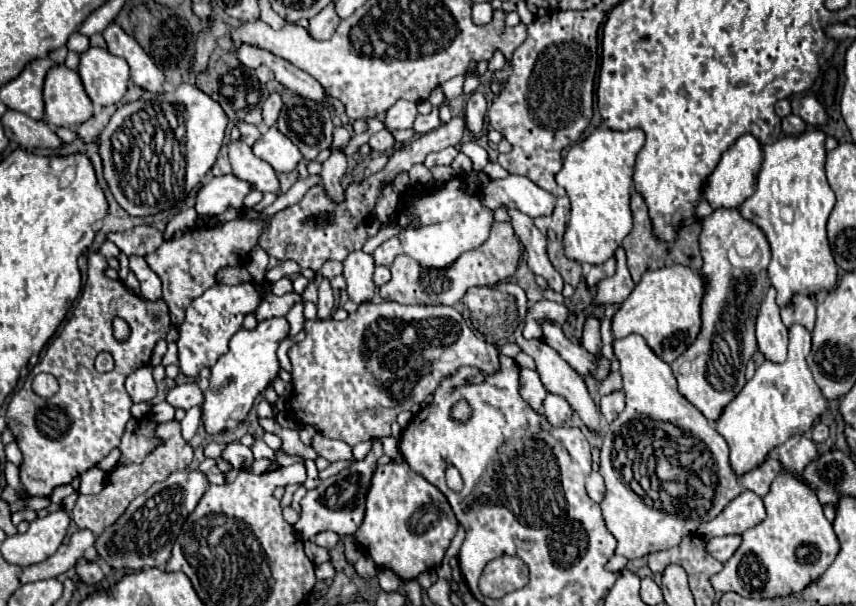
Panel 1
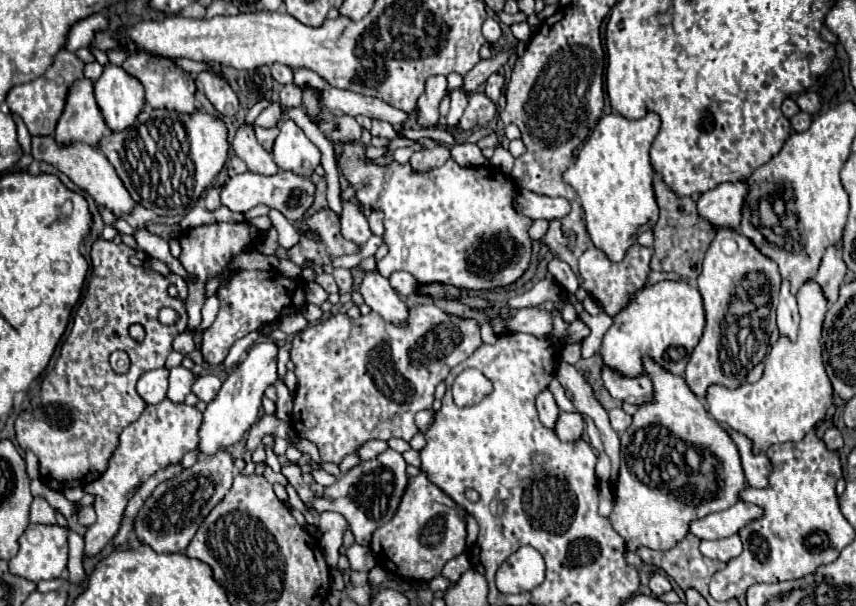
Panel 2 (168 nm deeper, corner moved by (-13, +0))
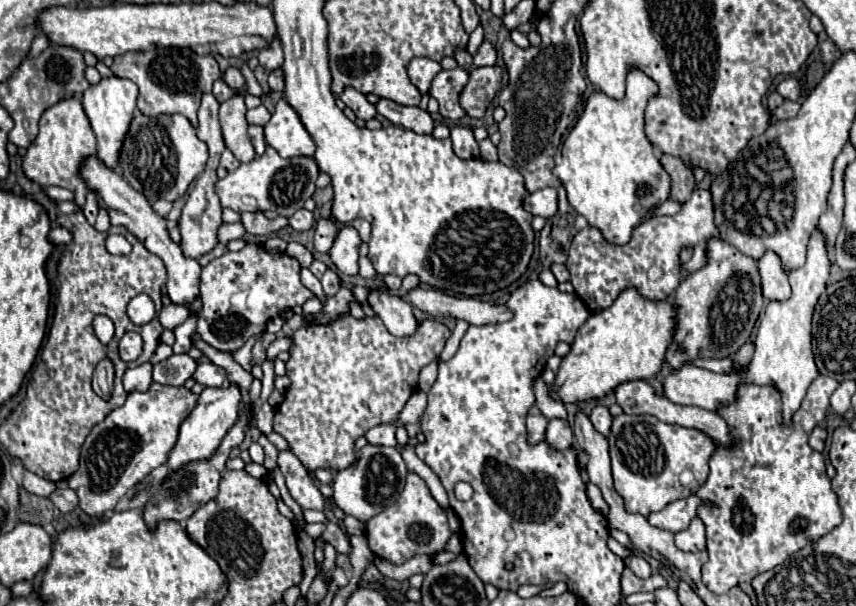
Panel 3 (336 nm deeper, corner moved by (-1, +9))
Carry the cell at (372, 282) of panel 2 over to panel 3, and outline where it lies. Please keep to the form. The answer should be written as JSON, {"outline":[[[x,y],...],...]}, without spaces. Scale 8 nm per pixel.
{"outline":[[[372,293],[368,297],[368,303],[372,305],[372,309],[376,311],[376,315],[382,319],[382,323],[386,325],[386,329],[392,335],[408,337],[416,331],[418,321],[412,313],[412,307],[406,301],[402,301],[400,297]]]}

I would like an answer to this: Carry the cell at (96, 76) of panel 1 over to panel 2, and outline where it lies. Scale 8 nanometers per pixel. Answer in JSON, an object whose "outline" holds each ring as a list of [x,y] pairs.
{"outline":[[[112,62],[104,64],[102,76],[94,82],[94,94],[102,116],[112,130],[132,126],[144,108],[144,88],[138,78]]]}

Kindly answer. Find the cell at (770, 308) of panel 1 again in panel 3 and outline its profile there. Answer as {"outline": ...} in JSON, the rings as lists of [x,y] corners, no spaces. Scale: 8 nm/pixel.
{"outline":[[[764,253],[758,259],[758,271],[762,279],[762,293],[770,301],[786,301],[790,297],[788,273],[782,269],[782,261],[776,253]]]}

